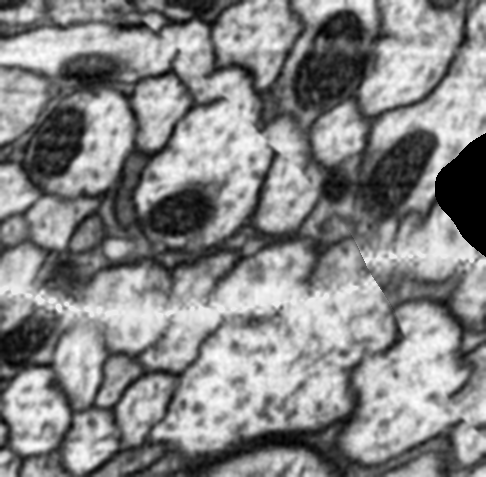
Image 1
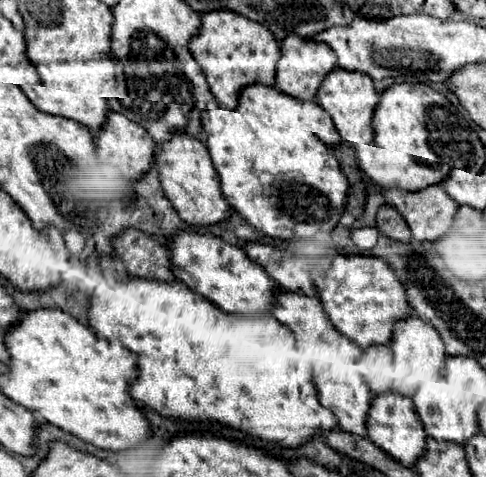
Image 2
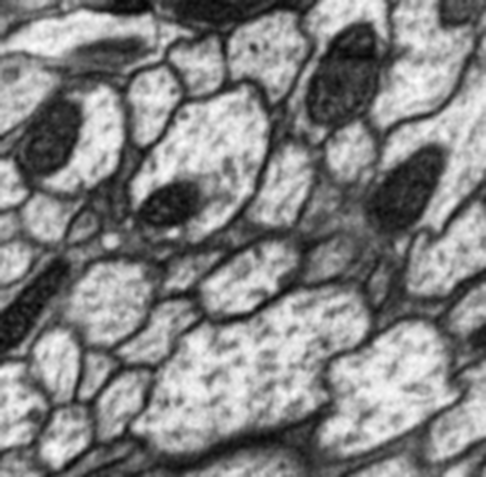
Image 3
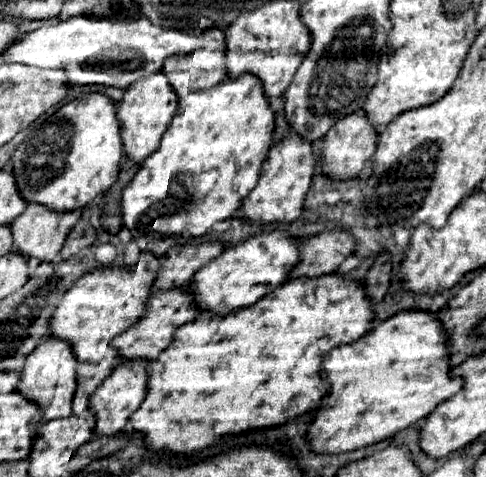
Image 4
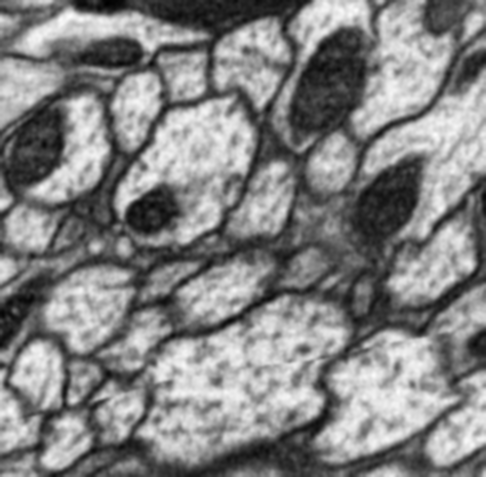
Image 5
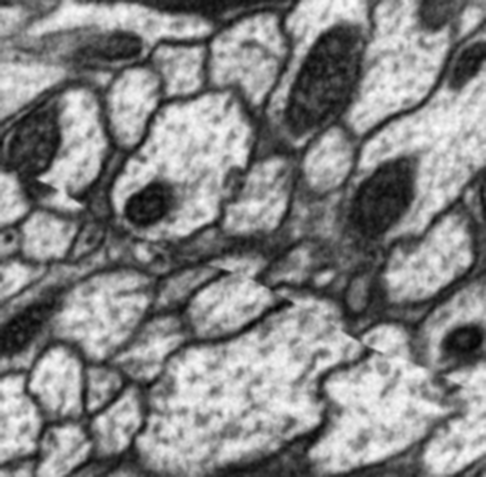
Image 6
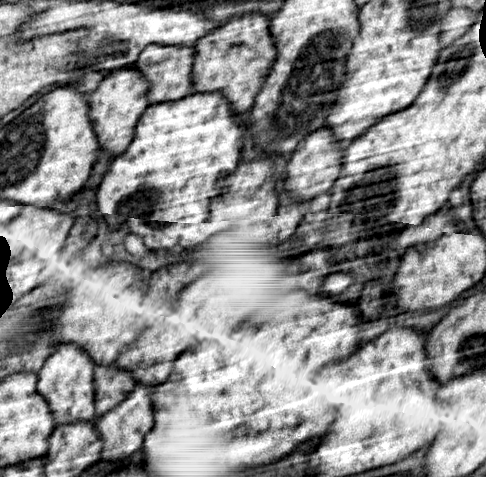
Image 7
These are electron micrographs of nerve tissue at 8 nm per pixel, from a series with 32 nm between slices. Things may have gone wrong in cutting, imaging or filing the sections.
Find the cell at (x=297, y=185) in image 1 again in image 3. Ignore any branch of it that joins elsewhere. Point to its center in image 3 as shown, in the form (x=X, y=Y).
(x=283, y=190)

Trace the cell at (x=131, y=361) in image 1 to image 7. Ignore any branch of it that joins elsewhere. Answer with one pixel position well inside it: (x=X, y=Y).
(x=112, y=387)

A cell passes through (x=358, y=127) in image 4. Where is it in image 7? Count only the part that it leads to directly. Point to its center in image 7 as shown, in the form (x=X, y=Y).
(x=312, y=169)

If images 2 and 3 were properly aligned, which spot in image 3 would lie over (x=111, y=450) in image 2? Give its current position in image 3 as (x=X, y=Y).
(x=354, y=455)

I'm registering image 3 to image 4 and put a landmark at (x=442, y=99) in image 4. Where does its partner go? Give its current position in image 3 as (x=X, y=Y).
(x=439, y=109)

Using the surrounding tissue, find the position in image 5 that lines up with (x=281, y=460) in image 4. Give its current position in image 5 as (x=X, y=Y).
(x=288, y=468)

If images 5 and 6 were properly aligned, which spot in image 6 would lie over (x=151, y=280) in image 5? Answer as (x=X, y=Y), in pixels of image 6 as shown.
(x=172, y=284)

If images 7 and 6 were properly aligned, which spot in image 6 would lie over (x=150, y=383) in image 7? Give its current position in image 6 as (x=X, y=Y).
(x=139, y=385)

